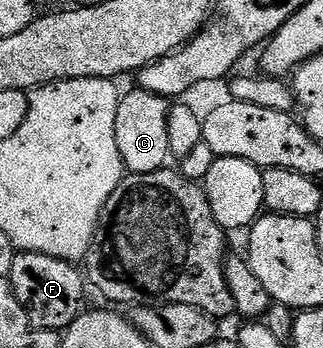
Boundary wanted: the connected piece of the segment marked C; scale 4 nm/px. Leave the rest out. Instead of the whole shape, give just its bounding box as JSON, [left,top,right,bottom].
[116,90,171,176]

